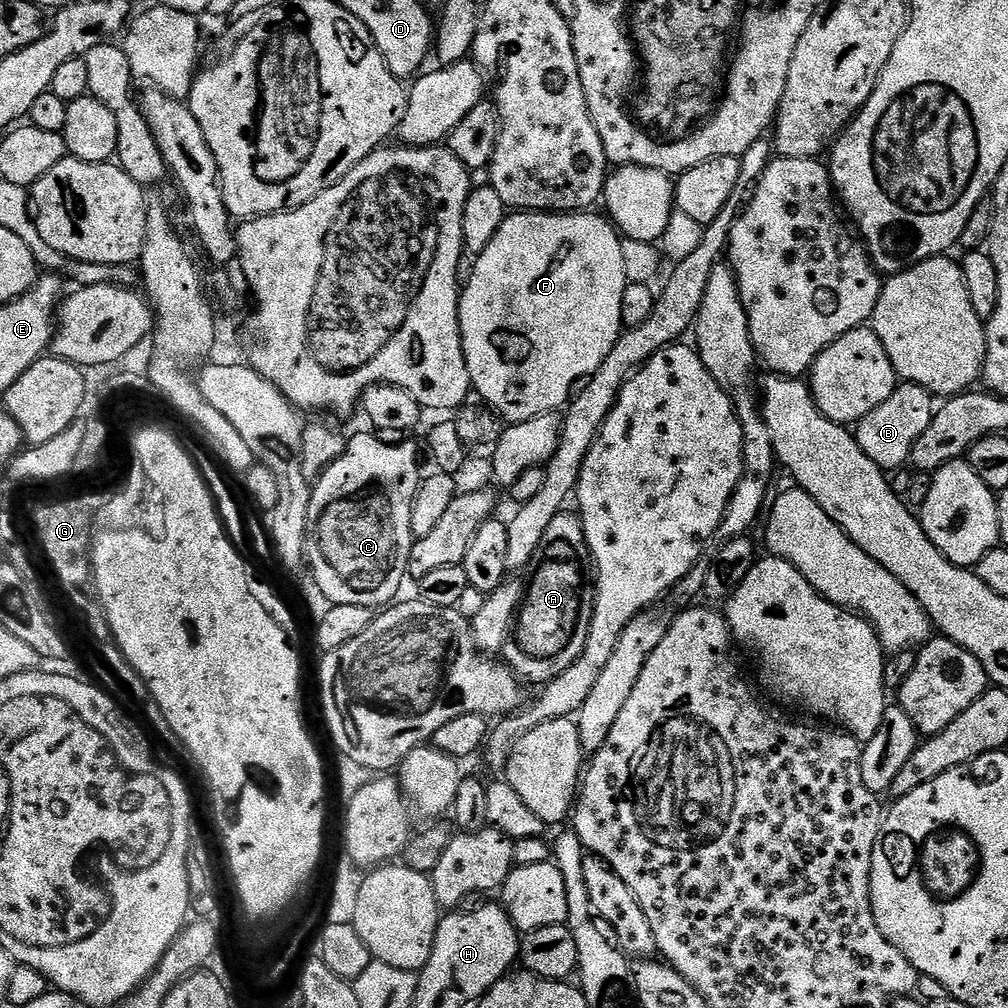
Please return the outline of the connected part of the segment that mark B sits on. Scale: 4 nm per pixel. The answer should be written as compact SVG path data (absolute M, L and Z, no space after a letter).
M901 383L870 414L866 414L855 425L854 435L860 443L860 448L873 460L879 468L885 470L900 470L909 463L914 442L932 425L934 404L933 393L917 384Z

